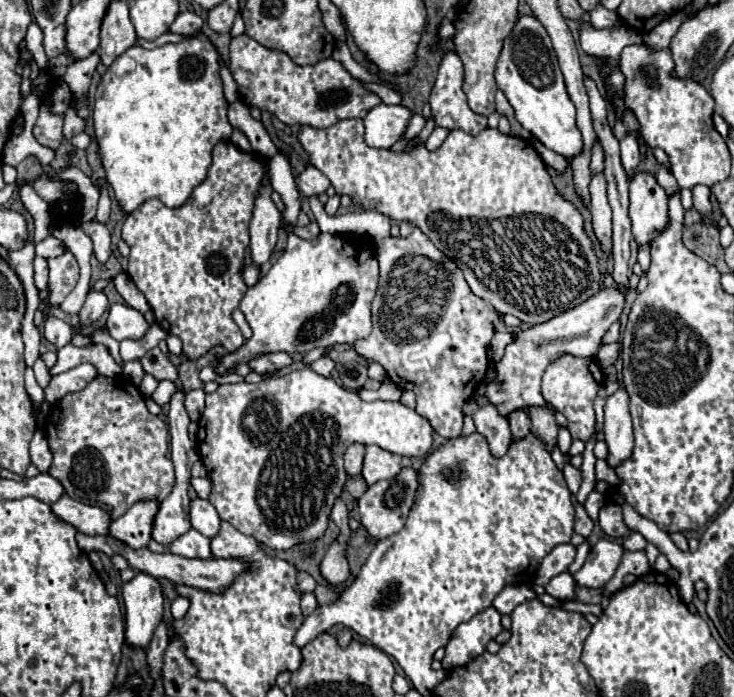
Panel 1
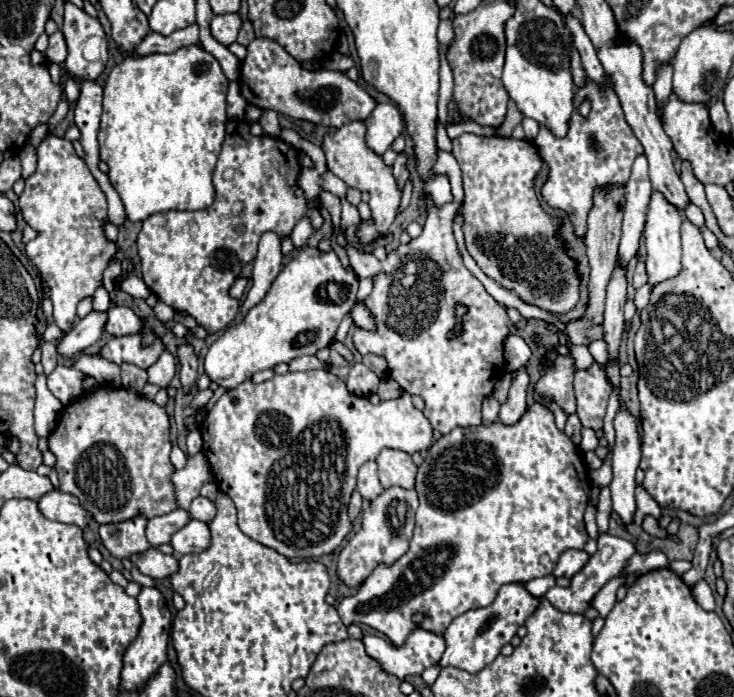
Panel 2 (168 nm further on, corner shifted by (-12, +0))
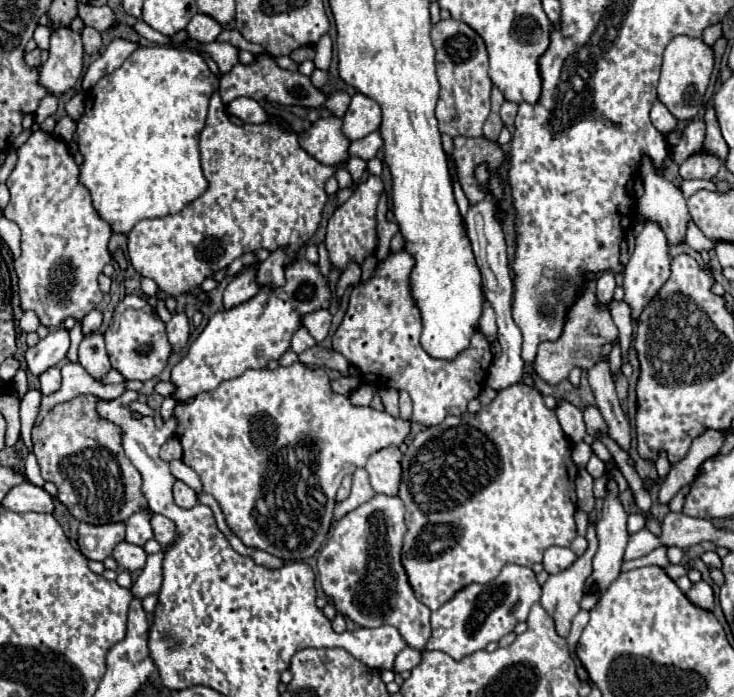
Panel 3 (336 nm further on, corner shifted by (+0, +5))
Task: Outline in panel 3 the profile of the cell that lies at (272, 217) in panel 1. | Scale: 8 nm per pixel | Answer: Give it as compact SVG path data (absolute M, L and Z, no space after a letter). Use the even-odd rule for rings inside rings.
M250 267L246 269L244 273L236 275L228 287L224 289L224 309L230 309L240 305L240 303L246 303L248 299L252 299L260 287L256 283L256 267Z

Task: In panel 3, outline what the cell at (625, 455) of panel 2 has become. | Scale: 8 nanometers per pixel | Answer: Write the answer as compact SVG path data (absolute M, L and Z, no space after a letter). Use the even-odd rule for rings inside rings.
M614 481L608 483L608 495L604 499L604 507L602 507L602 517L598 519L596 523L596 537L598 537L598 551L592 559L592 573L590 577L586 579L586 585L584 585L584 595L582 595L582 603L580 607L582 609L592 609L596 607L596 603L600 601L600 595L610 587L610 583L614 583L620 575L620 567L622 567L622 561L624 561L624 549L628 545L628 531L626 531L626 519L628 519L628 513L624 511L624 507L618 503L616 499L618 495L618 487Z

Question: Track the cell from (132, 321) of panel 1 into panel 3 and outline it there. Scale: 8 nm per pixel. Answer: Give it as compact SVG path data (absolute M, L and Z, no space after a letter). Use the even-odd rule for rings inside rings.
M98 309L90 311L84 319L80 319L80 325L82 325L82 335L84 337L96 333L100 329L100 325L102 325L102 313Z

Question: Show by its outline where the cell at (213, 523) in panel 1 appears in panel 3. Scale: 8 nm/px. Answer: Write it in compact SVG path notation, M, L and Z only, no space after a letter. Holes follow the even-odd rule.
M176 479L176 483L174 483L174 489L172 489L172 491L174 491L174 501L176 501L178 507L190 509L190 507L194 507L194 505L198 503L196 491L190 489L186 483L182 483L182 481L178 481L178 479Z

